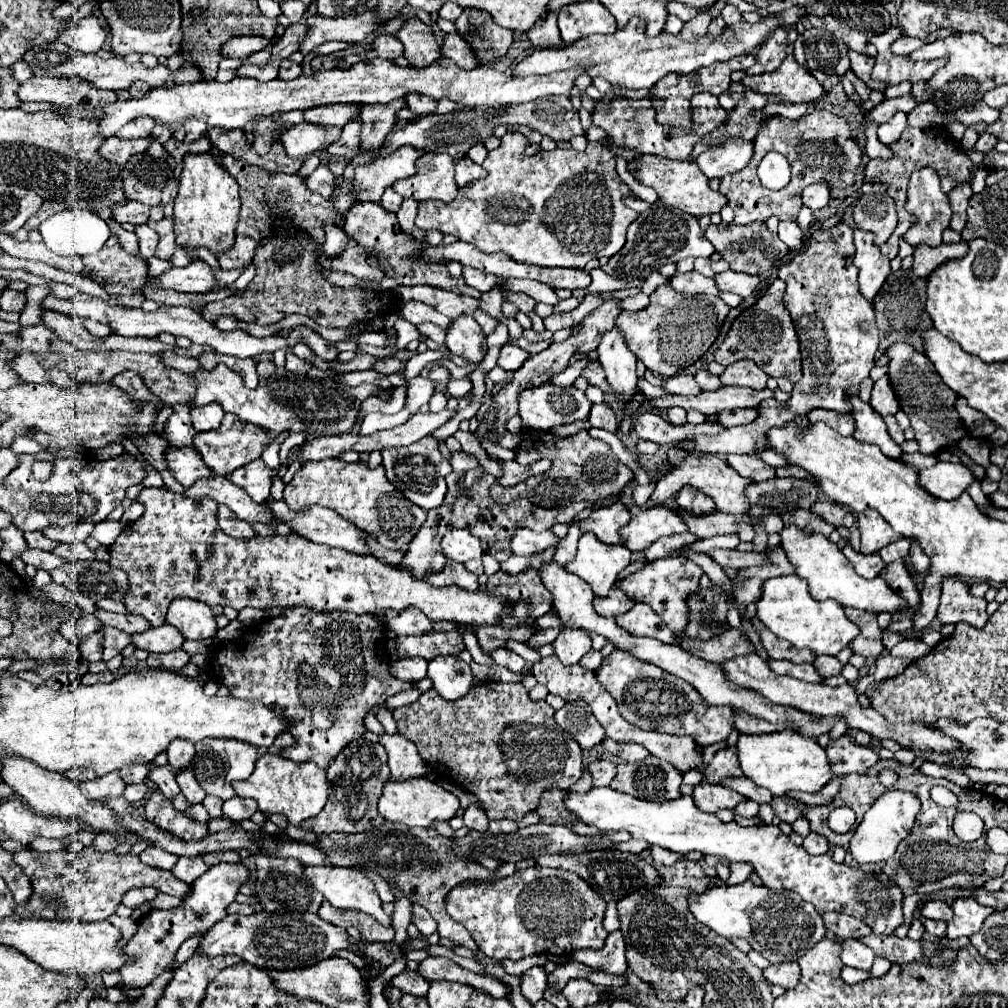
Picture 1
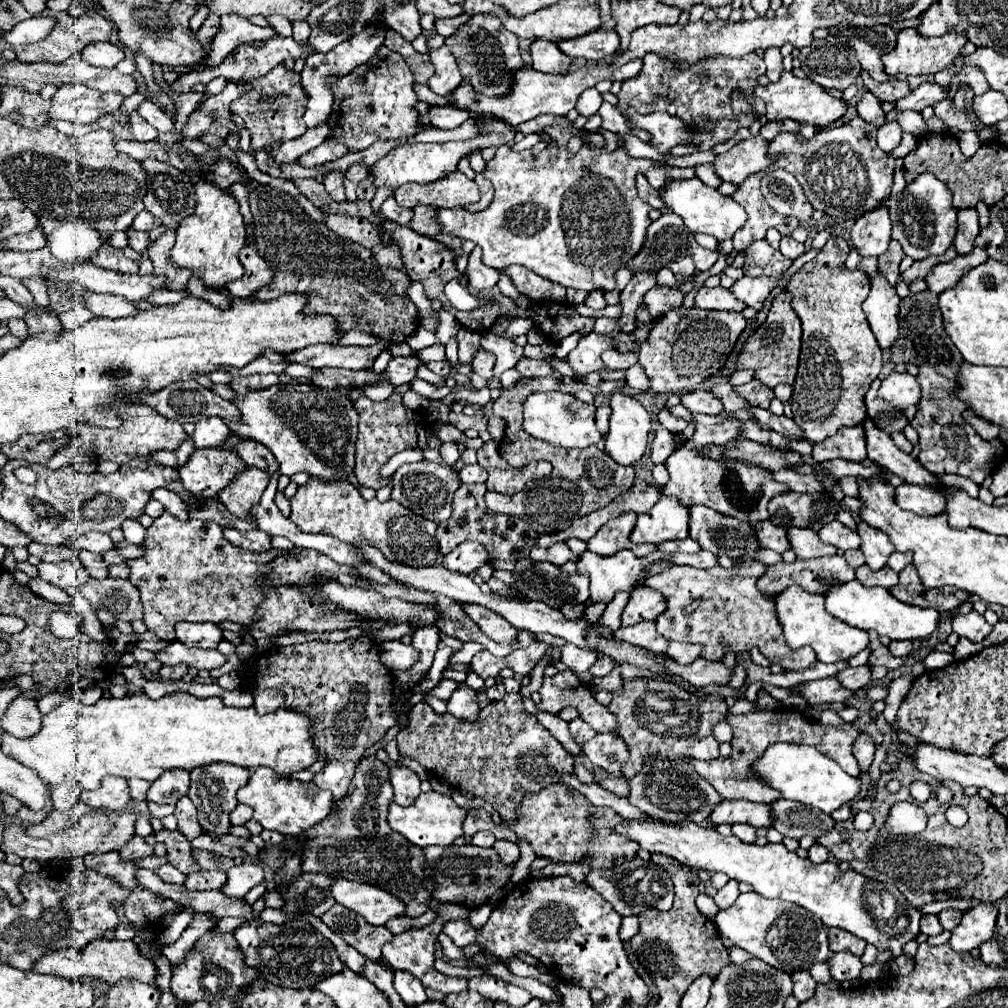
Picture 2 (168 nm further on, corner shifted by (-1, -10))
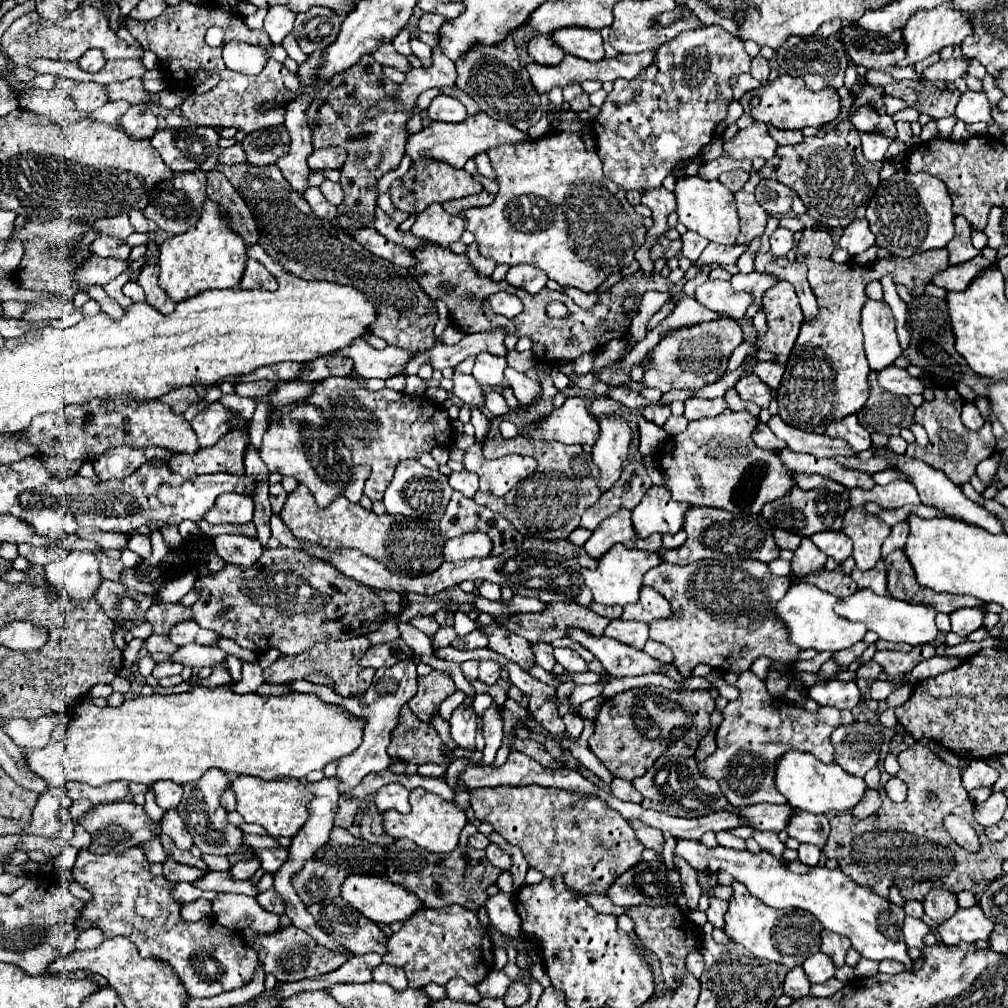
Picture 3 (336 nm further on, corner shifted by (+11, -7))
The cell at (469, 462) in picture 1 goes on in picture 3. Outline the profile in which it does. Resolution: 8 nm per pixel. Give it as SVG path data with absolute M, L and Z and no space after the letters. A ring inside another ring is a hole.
M468 470L452 472L448 482L450 482L450 486L452 486L454 490L464 492L464 496L468 496L468 498L472 498L474 492L478 490L478 476L472 474L472 472L468 472Z

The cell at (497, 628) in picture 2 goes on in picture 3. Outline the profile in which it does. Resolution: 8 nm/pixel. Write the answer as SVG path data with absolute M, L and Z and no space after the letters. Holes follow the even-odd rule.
M490 624L488 628L482 630L488 636L488 648L504 654L506 658L510 658L512 662L516 662L522 670L530 670L532 664L532 650L526 638L512 634L506 626L494 626Z

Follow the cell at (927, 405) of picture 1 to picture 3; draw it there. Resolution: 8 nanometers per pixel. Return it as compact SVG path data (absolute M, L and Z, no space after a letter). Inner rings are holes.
M924 374L918 380L924 384L924 388L930 388L934 392L934 400L932 402L924 400L922 406L916 408L916 412L914 412L914 422L926 428L930 442L924 448L918 444L908 444L906 454L912 458L918 458L918 460L924 460L928 466L932 466L936 470L942 470L956 486L966 484L974 476L978 462L992 456L994 446L996 446L994 434L992 432L986 432L986 434L972 432L960 422L960 408L964 404L964 398L956 392L956 388L952 384L948 384L944 380L940 380L940 384L938 384L930 374Z

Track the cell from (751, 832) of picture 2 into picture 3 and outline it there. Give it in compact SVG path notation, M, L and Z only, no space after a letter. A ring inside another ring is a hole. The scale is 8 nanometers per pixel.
M720 830L720 832L716 834L716 838L718 838L718 844L720 844L720 846L736 848L736 850L744 850L744 848L746 848L744 840L742 840L742 838L736 838L736 836L730 834L728 830Z

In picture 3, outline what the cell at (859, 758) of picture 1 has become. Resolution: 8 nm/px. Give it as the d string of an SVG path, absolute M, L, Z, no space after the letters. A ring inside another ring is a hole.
M750 670L742 672L738 678L738 700L728 702L722 710L724 720L716 732L716 752L706 760L698 762L698 770L702 776L712 778L720 784L720 790L734 806L748 806L758 802L770 804L786 804L784 796L776 792L772 784L772 772L776 760L786 750L810 750L818 760L832 764L834 762L834 746L830 742L830 734L848 722L854 722L850 710L840 708L820 708L818 712L806 712L802 708L790 706L784 698L774 698L768 694L764 680L756 678Z

